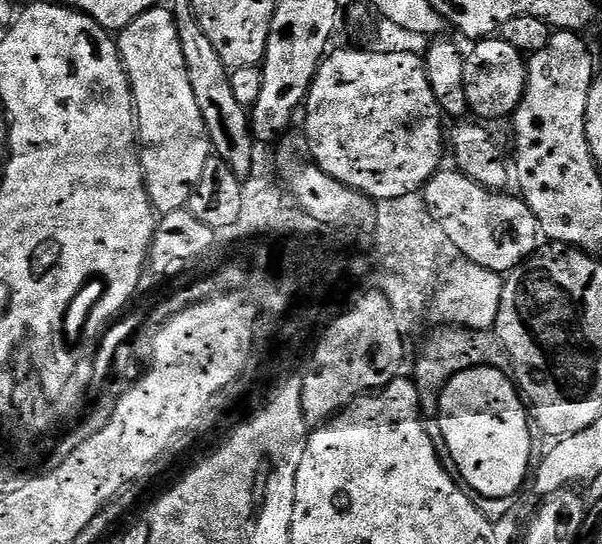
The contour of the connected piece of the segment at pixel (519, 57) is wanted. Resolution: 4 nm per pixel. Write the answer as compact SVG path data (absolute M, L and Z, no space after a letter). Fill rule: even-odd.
M499 37L481 39L473 42L471 47L472 52L469 50L464 57L468 110L480 121L507 120L516 111L524 96L528 80L526 56L524 52L514 49L514 45Z

